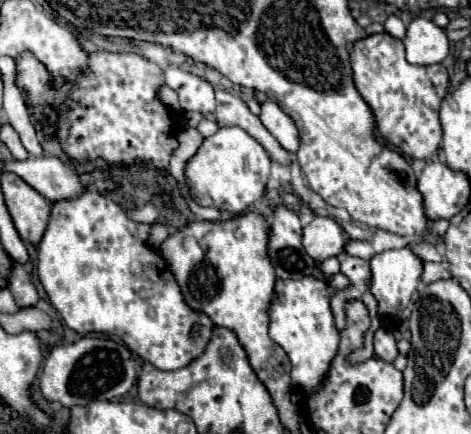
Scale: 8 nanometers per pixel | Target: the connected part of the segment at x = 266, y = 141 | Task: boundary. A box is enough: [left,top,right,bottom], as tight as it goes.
[215,89,289,165]

